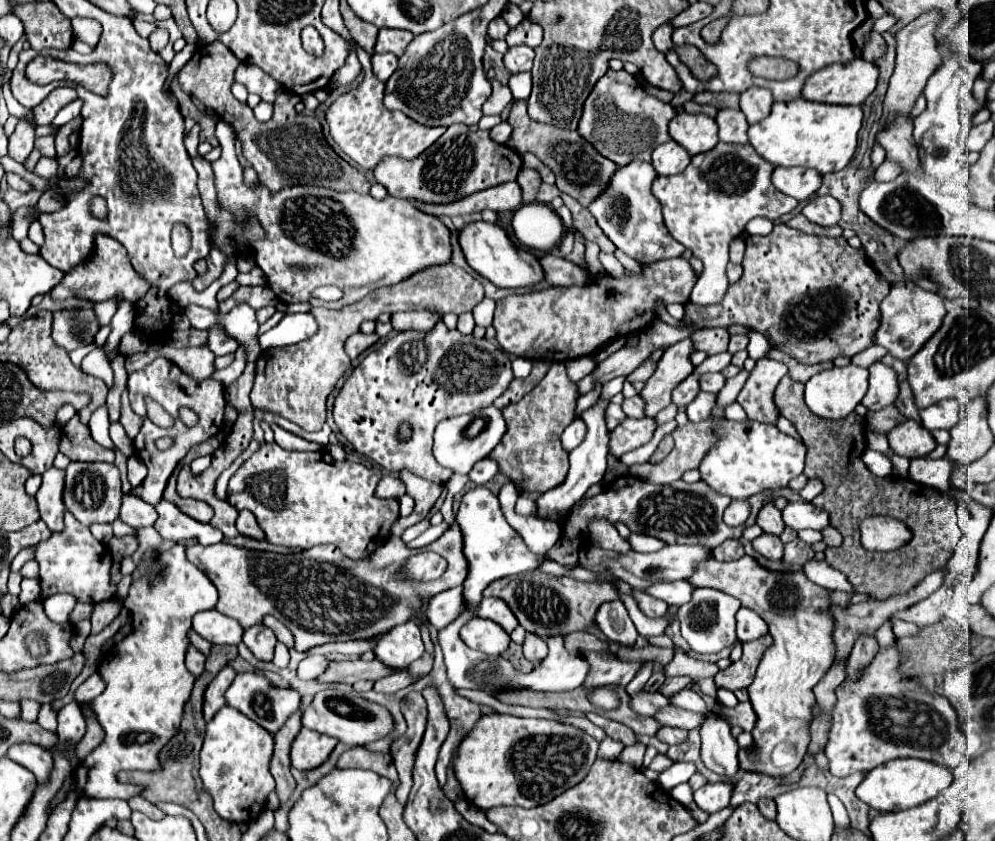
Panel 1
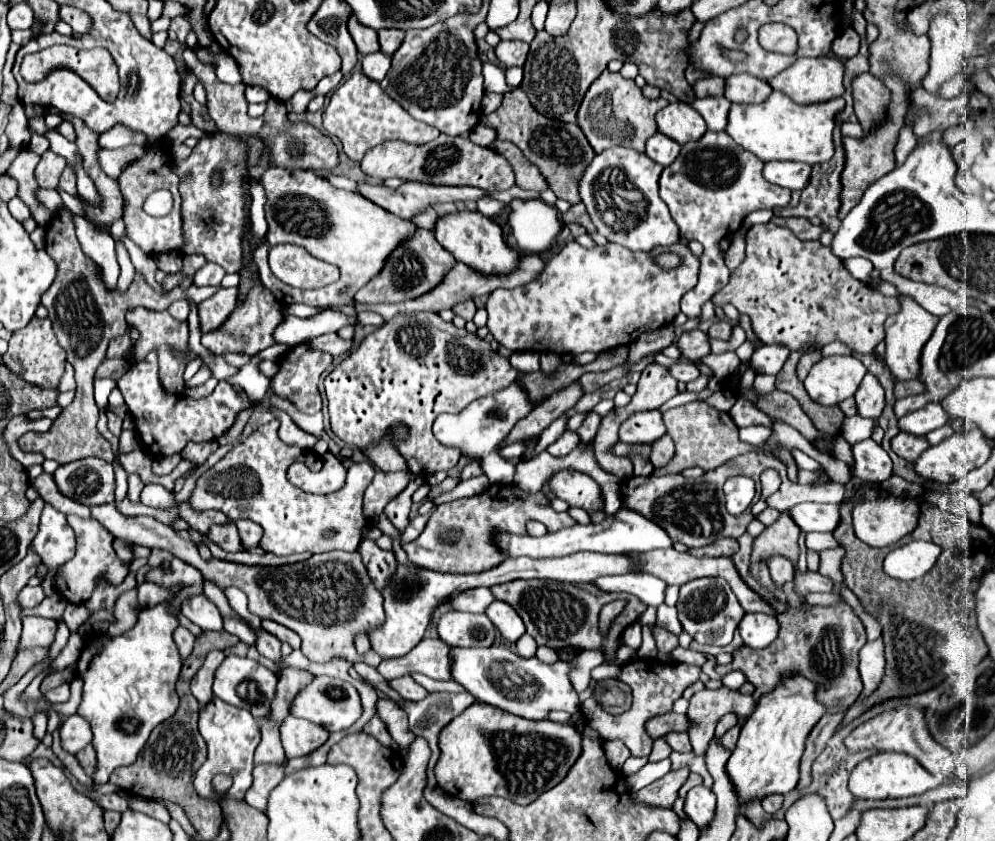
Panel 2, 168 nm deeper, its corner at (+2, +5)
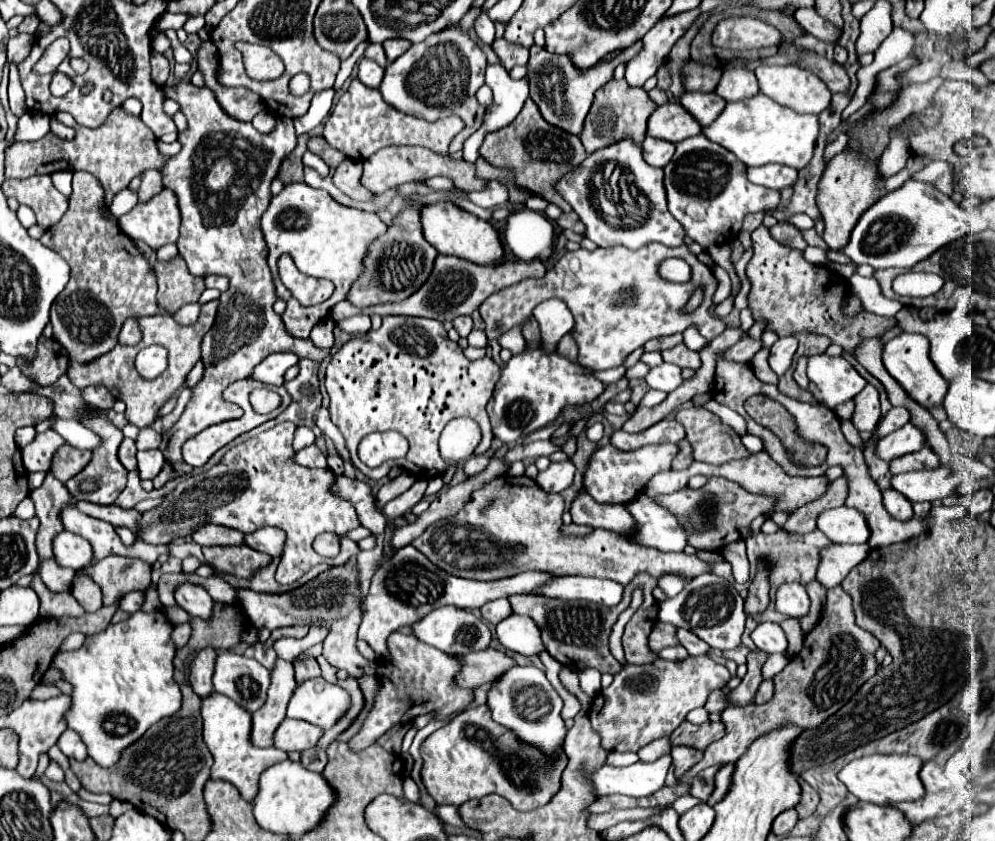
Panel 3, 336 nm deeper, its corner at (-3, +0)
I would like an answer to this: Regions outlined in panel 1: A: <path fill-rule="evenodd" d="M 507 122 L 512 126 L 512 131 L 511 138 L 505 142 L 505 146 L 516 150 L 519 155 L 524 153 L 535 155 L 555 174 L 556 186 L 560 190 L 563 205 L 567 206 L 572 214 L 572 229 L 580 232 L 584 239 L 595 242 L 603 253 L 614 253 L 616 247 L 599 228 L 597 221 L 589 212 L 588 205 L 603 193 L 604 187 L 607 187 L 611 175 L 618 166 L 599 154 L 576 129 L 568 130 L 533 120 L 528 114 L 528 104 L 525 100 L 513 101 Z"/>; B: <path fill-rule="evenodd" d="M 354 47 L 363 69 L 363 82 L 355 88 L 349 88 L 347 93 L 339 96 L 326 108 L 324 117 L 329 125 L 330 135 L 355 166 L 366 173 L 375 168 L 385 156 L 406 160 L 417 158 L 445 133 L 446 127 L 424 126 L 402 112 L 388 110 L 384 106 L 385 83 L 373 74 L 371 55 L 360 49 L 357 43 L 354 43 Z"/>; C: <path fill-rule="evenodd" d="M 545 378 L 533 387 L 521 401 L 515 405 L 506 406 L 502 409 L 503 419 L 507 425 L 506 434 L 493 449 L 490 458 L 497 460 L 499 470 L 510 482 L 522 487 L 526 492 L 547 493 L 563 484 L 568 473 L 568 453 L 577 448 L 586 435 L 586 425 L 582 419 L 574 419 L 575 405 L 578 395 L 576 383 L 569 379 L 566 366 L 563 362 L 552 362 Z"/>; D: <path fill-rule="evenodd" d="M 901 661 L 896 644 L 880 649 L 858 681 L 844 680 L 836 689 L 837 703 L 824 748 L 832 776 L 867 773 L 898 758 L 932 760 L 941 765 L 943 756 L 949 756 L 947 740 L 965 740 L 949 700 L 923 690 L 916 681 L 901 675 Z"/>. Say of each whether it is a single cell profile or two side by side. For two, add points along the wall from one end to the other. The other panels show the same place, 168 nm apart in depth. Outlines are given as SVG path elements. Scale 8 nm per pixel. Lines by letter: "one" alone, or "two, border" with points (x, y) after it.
A: two, border (560, 193), (570, 195), (580, 205), (587, 207)
B: one
C: two, border (573, 418), (564, 428), (559, 439), (560, 446), (568, 452)
D: one

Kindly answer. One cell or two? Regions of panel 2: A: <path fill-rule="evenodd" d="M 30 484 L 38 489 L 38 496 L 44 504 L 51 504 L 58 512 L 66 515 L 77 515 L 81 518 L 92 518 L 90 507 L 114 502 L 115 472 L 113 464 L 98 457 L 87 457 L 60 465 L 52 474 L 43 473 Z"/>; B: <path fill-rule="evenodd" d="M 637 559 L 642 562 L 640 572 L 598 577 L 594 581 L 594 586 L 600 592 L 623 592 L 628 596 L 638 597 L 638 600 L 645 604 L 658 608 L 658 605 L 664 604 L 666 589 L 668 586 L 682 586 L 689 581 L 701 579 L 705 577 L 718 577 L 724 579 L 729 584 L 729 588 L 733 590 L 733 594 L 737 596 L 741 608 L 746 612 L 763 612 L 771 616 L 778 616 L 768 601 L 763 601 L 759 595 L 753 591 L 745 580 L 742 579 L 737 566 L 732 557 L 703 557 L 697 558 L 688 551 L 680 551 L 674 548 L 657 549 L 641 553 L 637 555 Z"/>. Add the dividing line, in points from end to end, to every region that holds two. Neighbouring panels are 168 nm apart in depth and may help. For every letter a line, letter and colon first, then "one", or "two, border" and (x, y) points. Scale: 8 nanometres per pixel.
A: two, border (52, 473), (56, 487), (65, 496), (79, 501), (89, 508)
B: two, border (640, 571), (650, 572), (668, 585)

